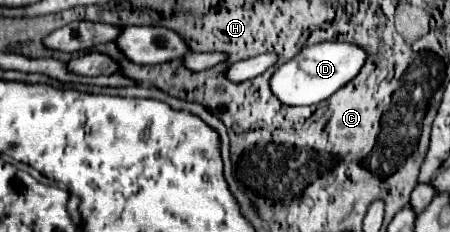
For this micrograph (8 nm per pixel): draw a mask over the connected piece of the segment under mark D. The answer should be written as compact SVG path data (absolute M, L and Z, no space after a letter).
M340 41L316 43L300 49L300 53L294 59L286 61L274 71L274 75L270 77L270 91L284 105L292 107L316 105L328 99L340 87L344 87L350 79L354 79L362 69L364 61L366 61L366 51L352 43L340 43Z

